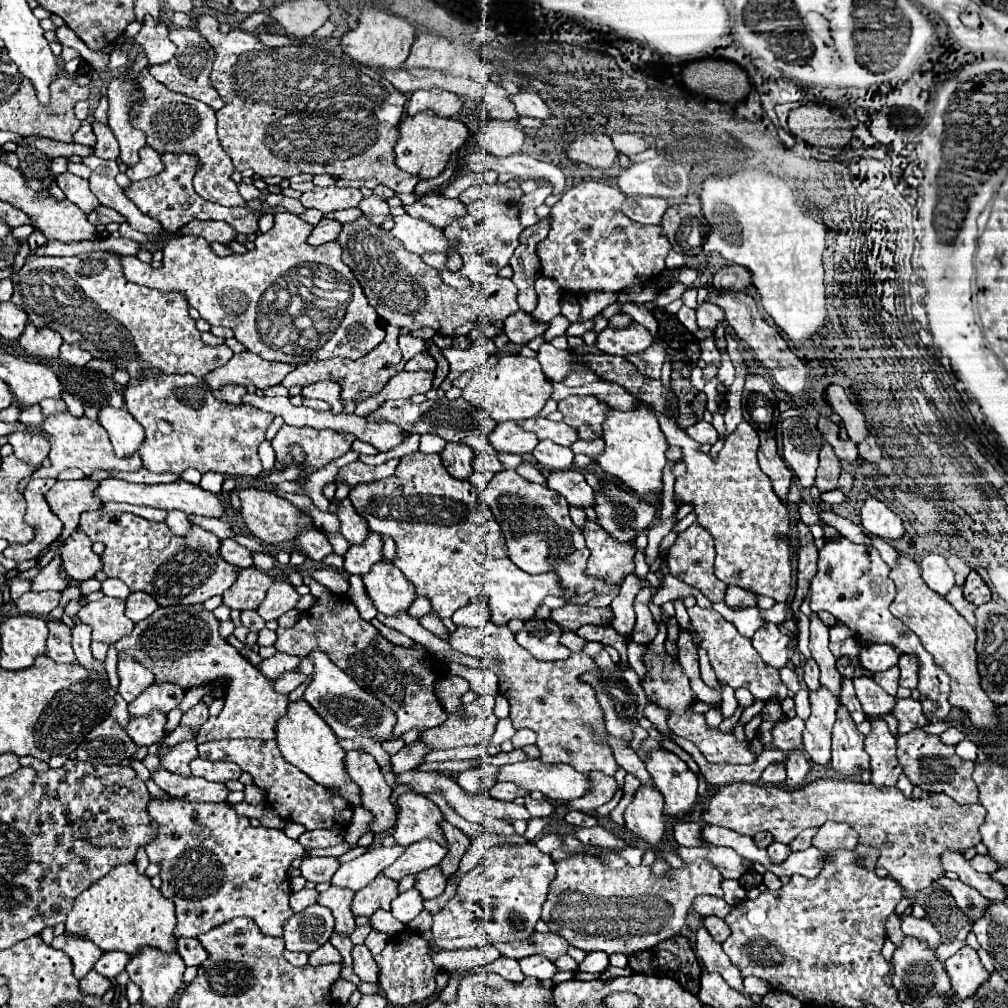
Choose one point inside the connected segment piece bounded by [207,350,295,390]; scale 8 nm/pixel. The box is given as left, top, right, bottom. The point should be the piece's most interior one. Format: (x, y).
(246, 368)

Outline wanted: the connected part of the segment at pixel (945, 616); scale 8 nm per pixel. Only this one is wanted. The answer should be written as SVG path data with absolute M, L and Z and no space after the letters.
M901 556L899 566L891 570L891 578L897 586L897 596L891 604L891 614L897 616L909 630L919 636L923 648L933 656L937 666L941 666L951 676L949 704L965 710L975 728L981 728L985 732L995 730L999 726L997 706L989 700L985 690L981 690L973 626L957 610L953 610L953 606L945 598L929 590L929 586L921 578L921 570L915 560Z

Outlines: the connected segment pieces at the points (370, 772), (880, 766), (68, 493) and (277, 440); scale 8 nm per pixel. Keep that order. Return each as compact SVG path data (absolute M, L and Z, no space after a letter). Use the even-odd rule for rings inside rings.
M349 750L345 756L345 766L349 776L361 788L361 806L375 816L371 832L377 834L391 828L395 824L397 810L389 800L391 788L387 786L375 758L363 750Z
M871 720L871 732L865 736L865 752L871 756L871 784L895 786L903 772L897 756L897 740L889 732L885 720Z
M83 478L83 480L57 480L55 486L45 494L47 504L65 524L61 532L61 540L69 538L73 530L79 526L79 514L85 510L101 508L101 500L93 498L97 482Z
M284 424L271 441L275 450L276 460L286 466L292 461L289 446L299 446L305 454L301 466L305 468L325 468L329 462L337 460L345 452L351 450L353 444L351 434L333 432L333 430L311 430L311 428L296 428Z

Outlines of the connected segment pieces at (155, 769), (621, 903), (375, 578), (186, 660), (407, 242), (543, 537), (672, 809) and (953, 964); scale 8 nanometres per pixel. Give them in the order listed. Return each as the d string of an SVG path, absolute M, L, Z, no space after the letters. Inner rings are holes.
M147 754L143 758L143 764L151 772L151 778L155 780L155 784L179 800L185 800L185 802L225 802L225 798L229 794L225 784L207 782L205 778L195 778L195 776L185 778L185 776L177 776L177 774L167 772L159 764L157 754Z
M573 854L557 860L555 868L557 878L543 906L543 922L551 932L585 952L601 950L605 954L621 952L631 956L649 950L679 934L695 896L723 896L723 878L707 860L685 864L669 876L655 876L649 866L643 864L637 868L623 866L621 870L609 870L609 866L593 854Z
M377 562L373 570L363 576L363 584L377 612L385 616L397 616L399 612L407 614L415 600L413 584L391 562Z
M201 604L157 608L149 618L137 622L135 630L115 644L115 650L117 654L125 652L141 662L155 674L157 682L173 682L183 690L213 684L221 678L227 682L225 708L218 716L210 716L199 728L195 738L197 744L225 738L275 740L277 718L285 716L287 696L275 692L273 682L267 680L225 638L221 638L217 618Z
M409 214L397 216L391 234L401 240L409 252L415 252L419 256L427 252L444 253L447 256L446 269L451 272L458 271L463 265L461 256L450 252L456 242L447 240L443 236L443 230L431 226L427 220L413 218Z
M501 470L489 480L479 500L491 508L497 524L501 526L511 562L521 570L525 570L527 574L555 572L563 588L563 596L561 596L563 600L587 592L607 594L611 590L619 590L617 584L609 584L603 578L593 578L585 574L587 558L589 558L585 536L571 522L569 504L555 490L549 490L543 484L529 482L521 478L515 470Z
M655 750L645 764L665 798L665 814L685 818L697 804L697 776L679 756L665 750Z
M963 946L957 954L947 958L945 970L951 978L951 986L959 1000L973 998L979 986L989 978L989 972L983 968L977 952L969 946Z

